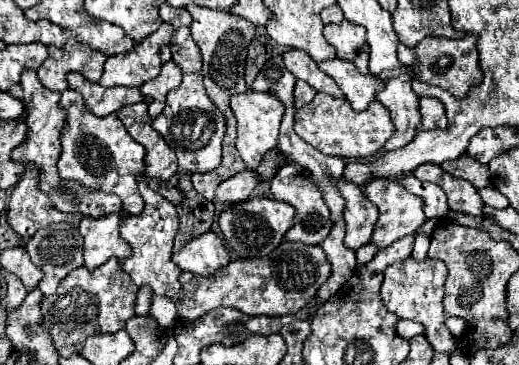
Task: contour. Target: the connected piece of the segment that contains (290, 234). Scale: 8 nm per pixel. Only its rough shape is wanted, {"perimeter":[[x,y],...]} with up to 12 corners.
{"perimeter":[[283,165],[271,179],[275,199],[295,207],[285,241],[319,245],[329,209],[307,169]]}

